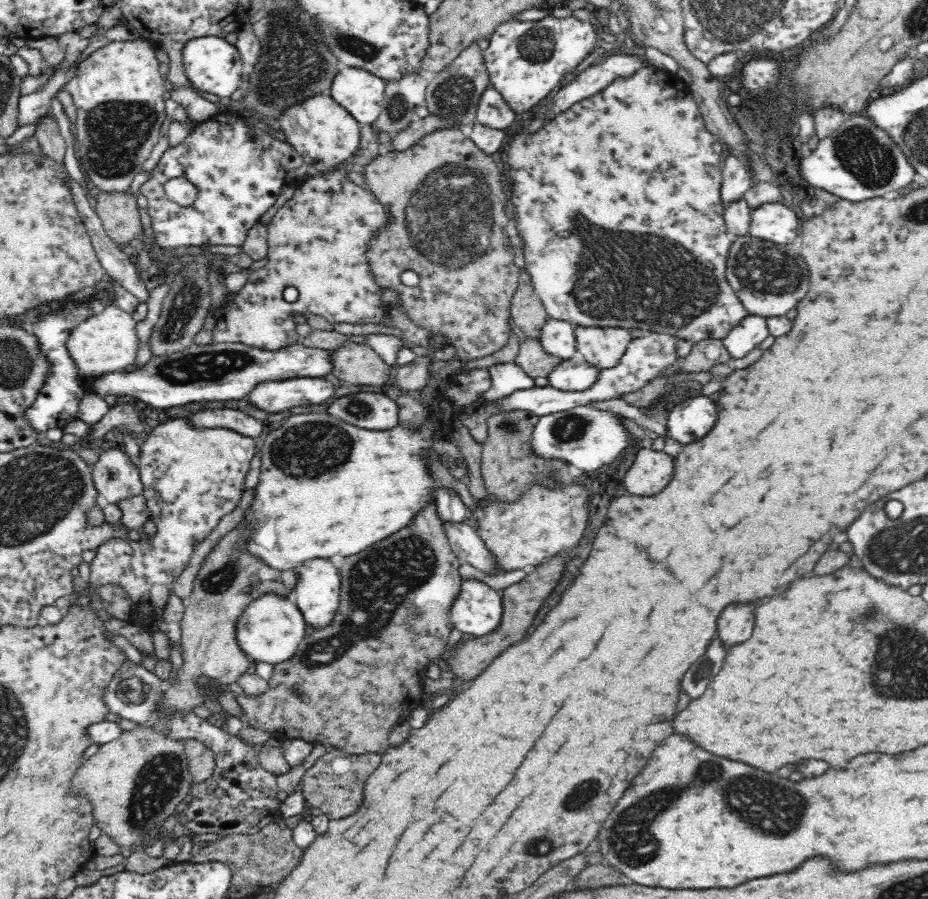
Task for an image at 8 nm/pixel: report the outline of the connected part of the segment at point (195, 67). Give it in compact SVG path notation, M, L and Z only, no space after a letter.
M202 36L190 40L182 52L182 67L186 71L186 77L198 90L220 97L229 97L242 86L242 74L247 68L235 46L216 36Z

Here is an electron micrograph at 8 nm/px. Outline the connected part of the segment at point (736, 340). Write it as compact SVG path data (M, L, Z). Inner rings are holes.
M749 314L722 339L733 360L744 358L770 336L766 319L766 316Z

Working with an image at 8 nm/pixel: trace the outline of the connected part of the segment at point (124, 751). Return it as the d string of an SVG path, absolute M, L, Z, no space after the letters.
M137 723L137 725L134 730L123 730L116 740L104 744L92 758L88 758L88 760L82 764L82 768L78 768L78 772L76 772L74 780L72 780L72 790L70 790L70 796L84 796L84 798L90 800L92 812L94 812L94 823L96 823L96 826L100 827L102 838L104 836L111 838L112 842L120 847L120 853L124 857L127 857L132 852L132 846L134 846L134 844L138 845L144 838L148 838L150 832L159 831L164 820L175 812L176 806L178 806L182 800L189 798L191 786L194 783L189 771L188 755L186 755L186 751L184 751L184 739L172 739L172 737L166 735L166 733L155 730L155 728L142 726L140 723Z

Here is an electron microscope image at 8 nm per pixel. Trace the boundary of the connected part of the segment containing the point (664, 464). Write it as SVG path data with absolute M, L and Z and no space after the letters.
M638 446L638 454L632 467L624 476L624 489L631 495L654 496L662 492L674 474L674 460L666 452L658 452L652 446Z

